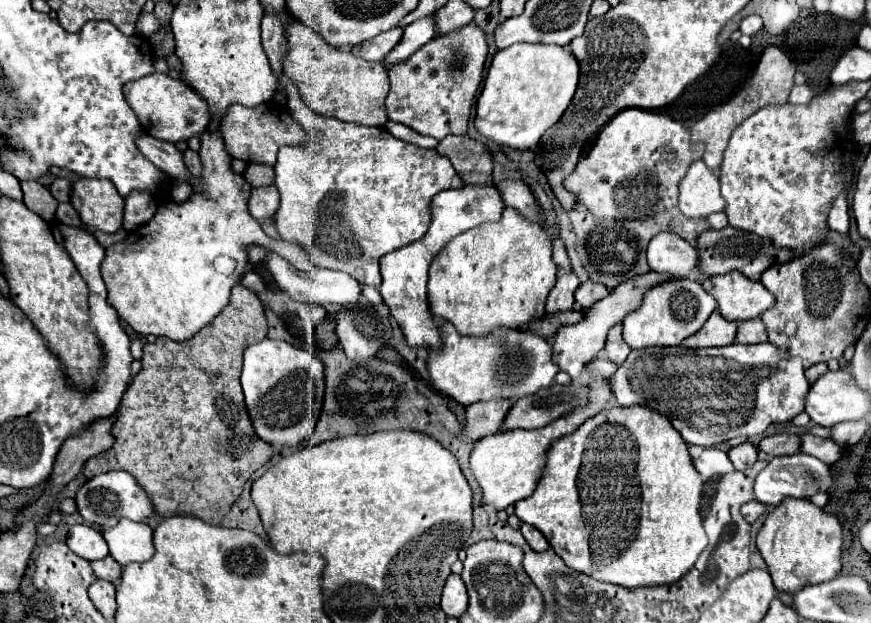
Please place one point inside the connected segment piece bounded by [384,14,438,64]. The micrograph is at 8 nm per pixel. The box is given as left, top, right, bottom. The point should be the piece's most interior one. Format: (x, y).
(422, 30)

